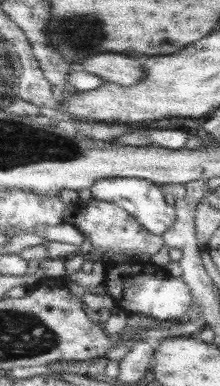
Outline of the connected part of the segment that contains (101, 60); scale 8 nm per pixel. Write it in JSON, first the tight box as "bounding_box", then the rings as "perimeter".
{"bounding_box":[77,53,141,85],"perimeter":[[[97,53],[81,59],[77,65],[81,65],[84,71],[97,75],[103,81],[111,81],[115,85],[133,85],[141,79],[141,67],[137,61],[117,55],[117,53]]]}

